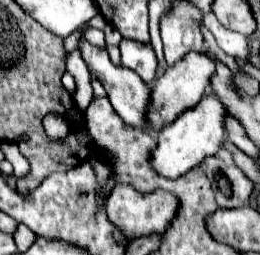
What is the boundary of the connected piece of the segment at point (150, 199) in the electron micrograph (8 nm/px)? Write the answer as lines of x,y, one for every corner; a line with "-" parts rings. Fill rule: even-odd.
130,185
114,187
108,201
106,201
108,221
114,223
114,227
120,229
128,239
138,239
138,237
148,237
152,233
162,233
162,229
166,229
168,223
172,221
176,209
178,209
178,199
172,193
164,193
158,189
150,195
142,195
136,189
130,189

